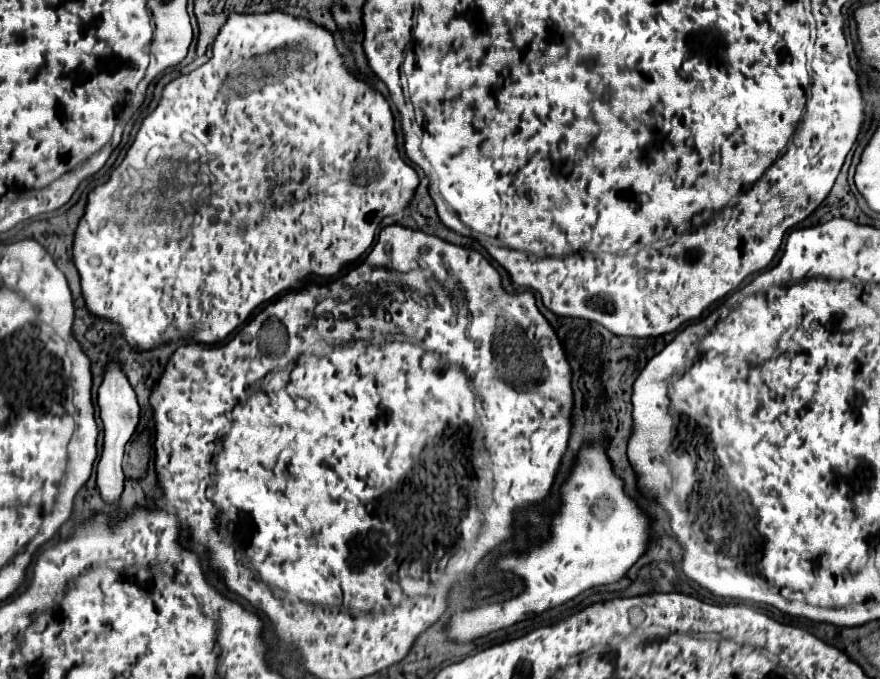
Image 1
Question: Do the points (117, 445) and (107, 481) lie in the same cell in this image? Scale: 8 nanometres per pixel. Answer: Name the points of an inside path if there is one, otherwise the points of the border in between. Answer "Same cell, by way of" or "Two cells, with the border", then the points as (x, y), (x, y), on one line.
Same cell, by way of (110, 463)

